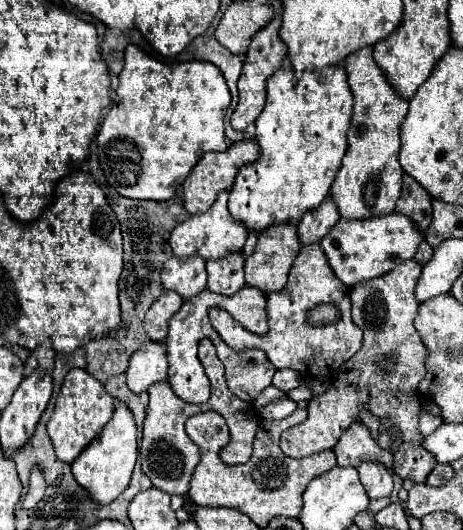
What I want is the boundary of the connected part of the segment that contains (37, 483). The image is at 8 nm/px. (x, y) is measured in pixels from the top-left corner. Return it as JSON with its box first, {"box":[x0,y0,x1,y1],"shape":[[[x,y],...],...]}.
{"box":[23,467,47,509],"shape":[[[33,467],[31,469],[31,479],[29,479],[29,489],[23,497],[23,509],[35,509],[35,505],[43,499],[45,495],[45,489],[47,489],[47,483],[45,483],[45,477],[43,477],[43,469]]]}

